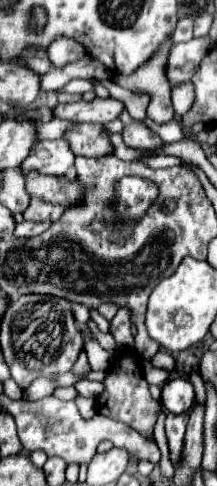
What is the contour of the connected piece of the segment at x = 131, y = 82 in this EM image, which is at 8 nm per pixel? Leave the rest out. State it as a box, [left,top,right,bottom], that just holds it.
[113,37,173,123]

